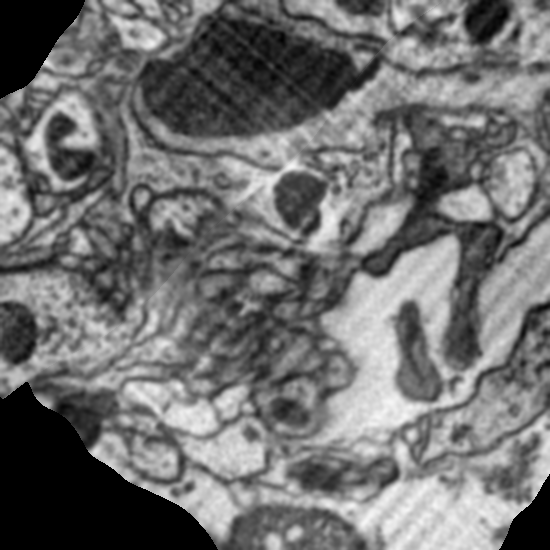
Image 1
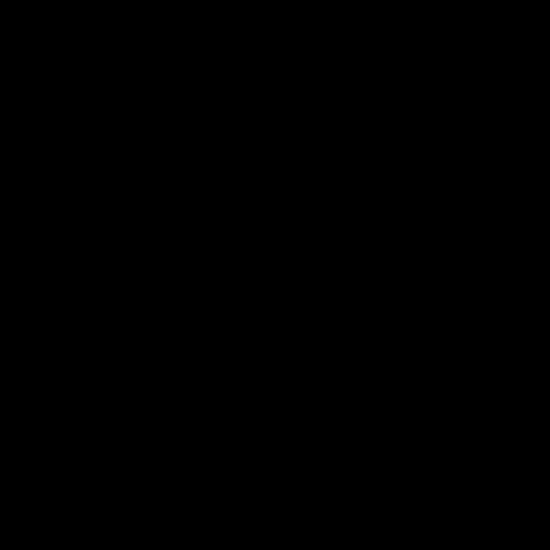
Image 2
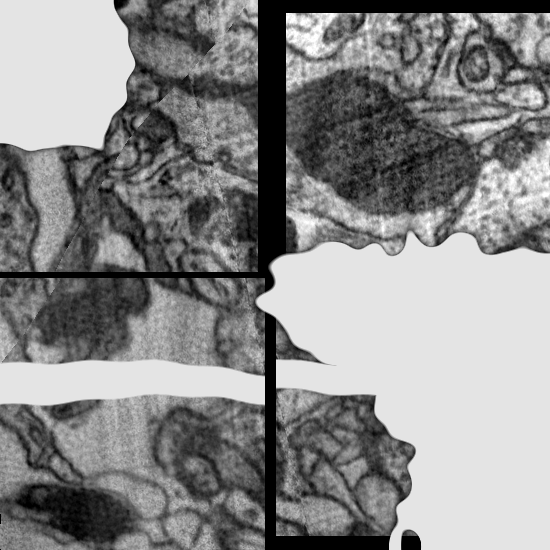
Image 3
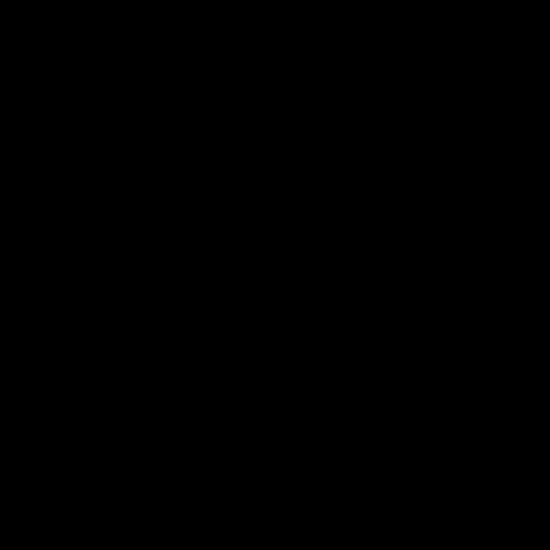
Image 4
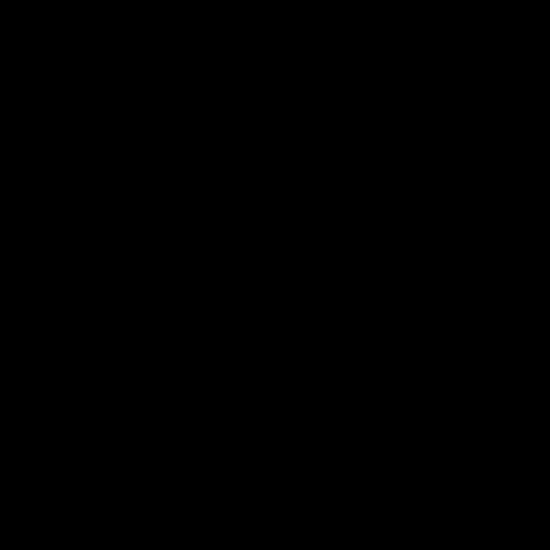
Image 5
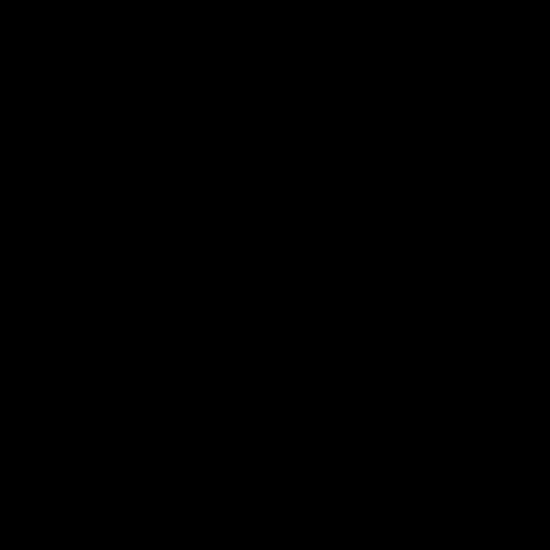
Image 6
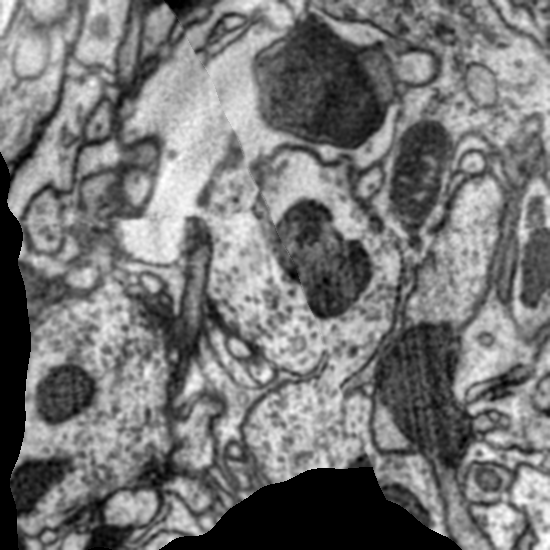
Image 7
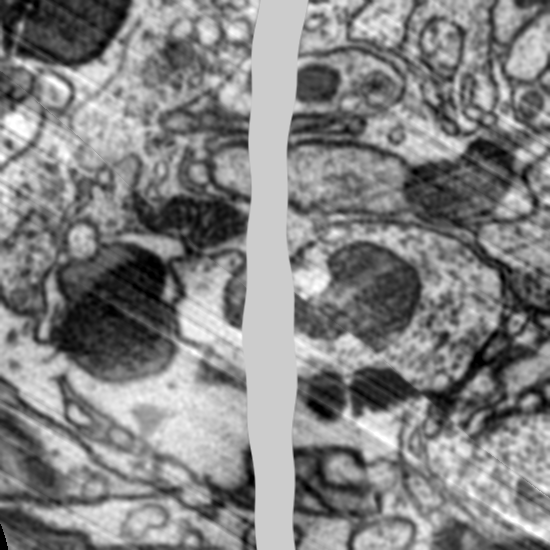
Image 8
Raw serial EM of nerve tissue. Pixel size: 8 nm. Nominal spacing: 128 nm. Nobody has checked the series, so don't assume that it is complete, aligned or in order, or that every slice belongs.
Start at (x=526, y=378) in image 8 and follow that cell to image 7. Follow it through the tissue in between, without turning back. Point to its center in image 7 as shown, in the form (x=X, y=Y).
(x=194, y=448)

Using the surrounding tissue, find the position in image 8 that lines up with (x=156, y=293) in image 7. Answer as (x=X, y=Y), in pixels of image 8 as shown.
(x=429, y=414)

